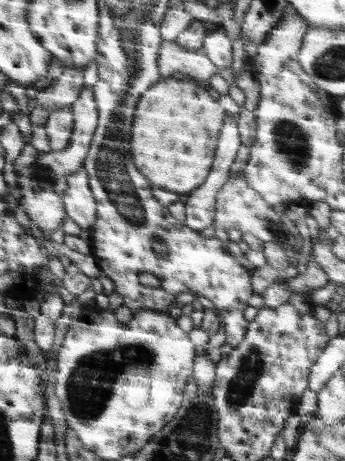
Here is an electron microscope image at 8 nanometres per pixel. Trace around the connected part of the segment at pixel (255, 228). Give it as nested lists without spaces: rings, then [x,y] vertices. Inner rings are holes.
[[[241,171],[237,174],[237,178],[228,180],[220,187],[216,196],[216,217],[212,225],[217,229],[229,230],[237,229],[242,233],[252,233],[257,239],[261,241],[269,241],[269,243],[277,243],[284,250],[292,253],[300,247],[298,245],[298,234],[295,228],[292,228],[282,216],[279,216],[271,205],[263,201],[263,198],[255,192],[252,187],[247,185],[244,175]]]

